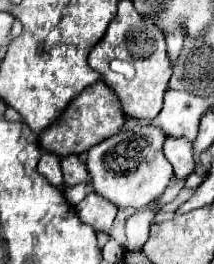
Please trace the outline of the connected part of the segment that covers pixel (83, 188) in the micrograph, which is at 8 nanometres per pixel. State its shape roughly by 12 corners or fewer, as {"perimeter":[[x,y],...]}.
{"perimeter":[[87,184],[65,190],[65,198],[75,206],[87,196]]}

